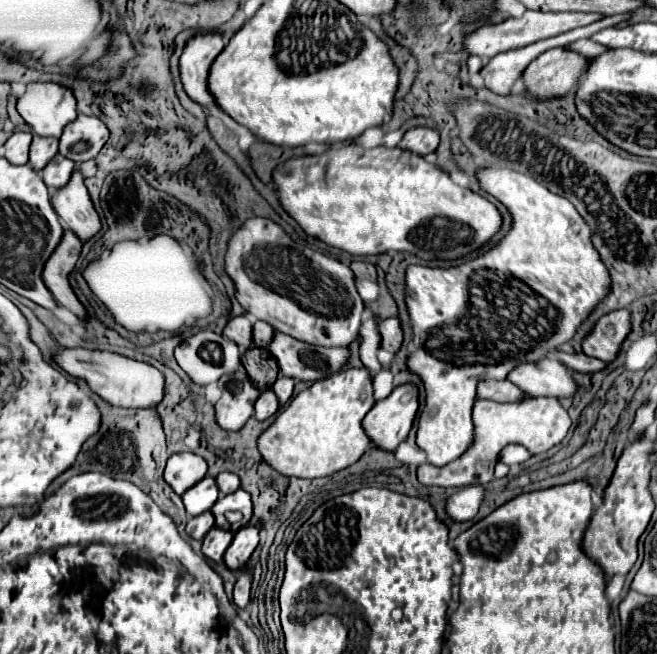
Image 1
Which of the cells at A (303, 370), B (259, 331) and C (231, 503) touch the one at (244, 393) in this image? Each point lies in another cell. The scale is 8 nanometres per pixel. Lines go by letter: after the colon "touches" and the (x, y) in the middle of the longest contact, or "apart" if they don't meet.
A: apart
B: apart
C: apart

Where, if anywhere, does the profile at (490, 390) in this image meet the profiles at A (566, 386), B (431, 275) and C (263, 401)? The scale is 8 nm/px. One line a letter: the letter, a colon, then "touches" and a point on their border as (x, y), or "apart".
A: touches (516, 386)
B: touches (485, 379)
C: apart

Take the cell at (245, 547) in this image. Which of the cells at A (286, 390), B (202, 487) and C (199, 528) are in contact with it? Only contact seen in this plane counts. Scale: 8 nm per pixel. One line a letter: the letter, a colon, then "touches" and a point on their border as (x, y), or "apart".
A: apart
B: apart
C: apart

